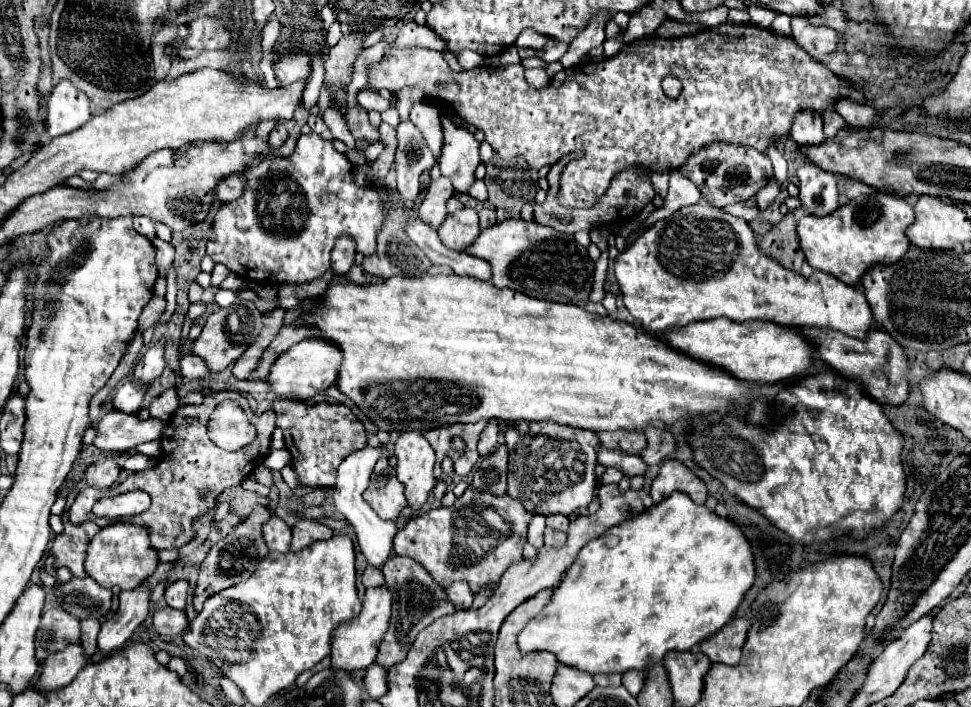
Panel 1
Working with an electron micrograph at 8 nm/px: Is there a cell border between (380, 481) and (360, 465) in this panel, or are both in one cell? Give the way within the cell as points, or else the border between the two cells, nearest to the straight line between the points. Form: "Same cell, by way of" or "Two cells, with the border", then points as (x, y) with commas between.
Two cells, with the border (374, 472), (372, 473), (369, 487), (363, 492), (363, 498), (381, 520), (395, 521)

